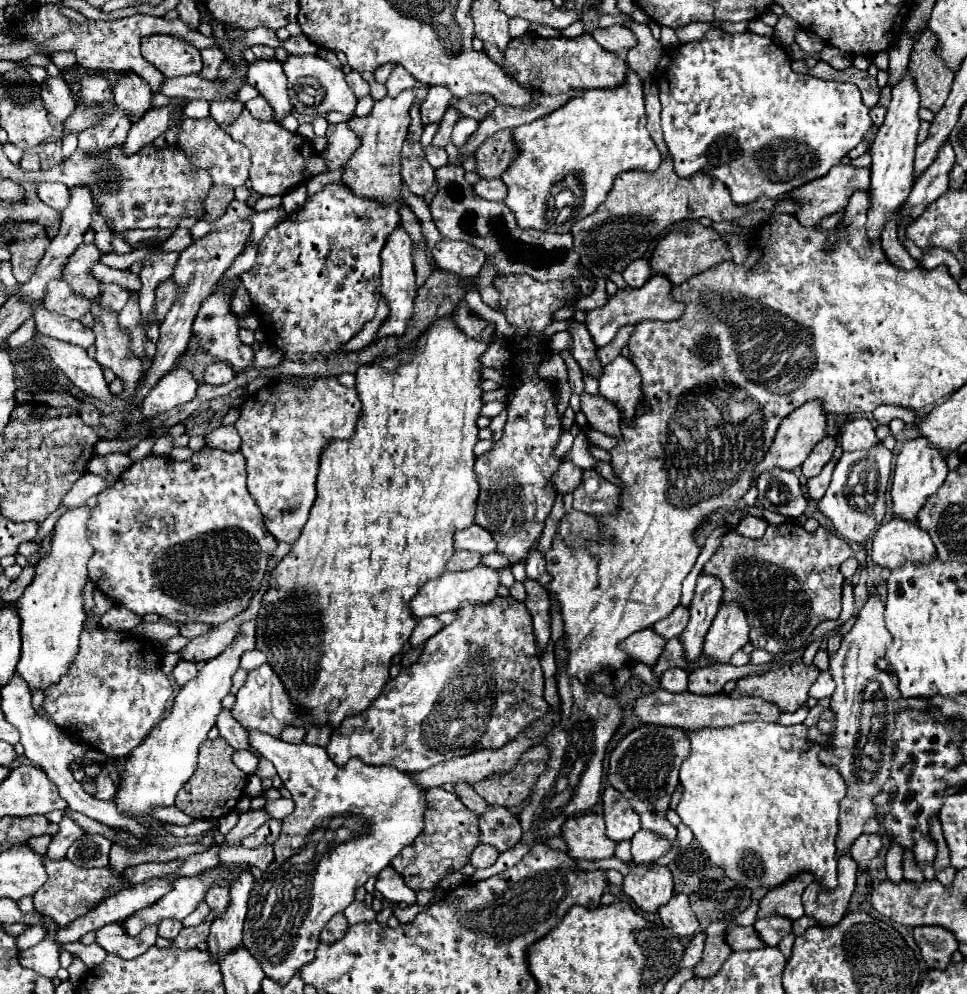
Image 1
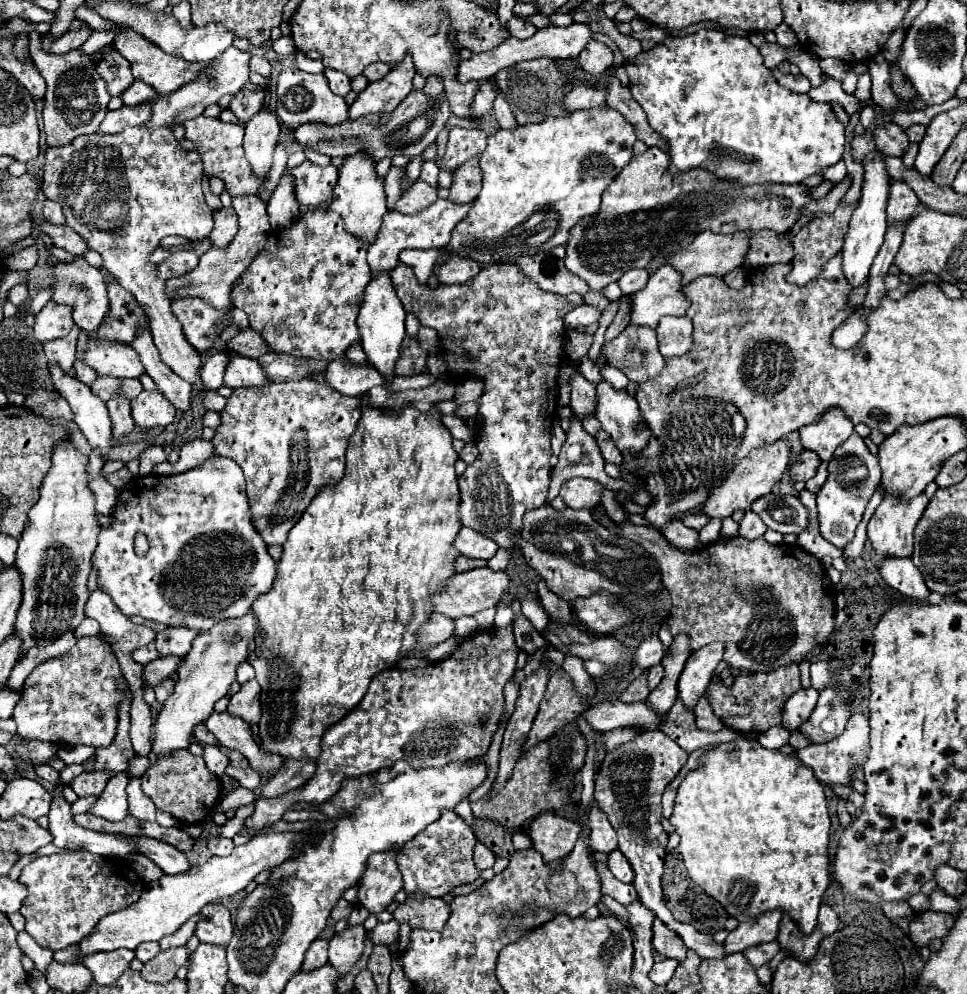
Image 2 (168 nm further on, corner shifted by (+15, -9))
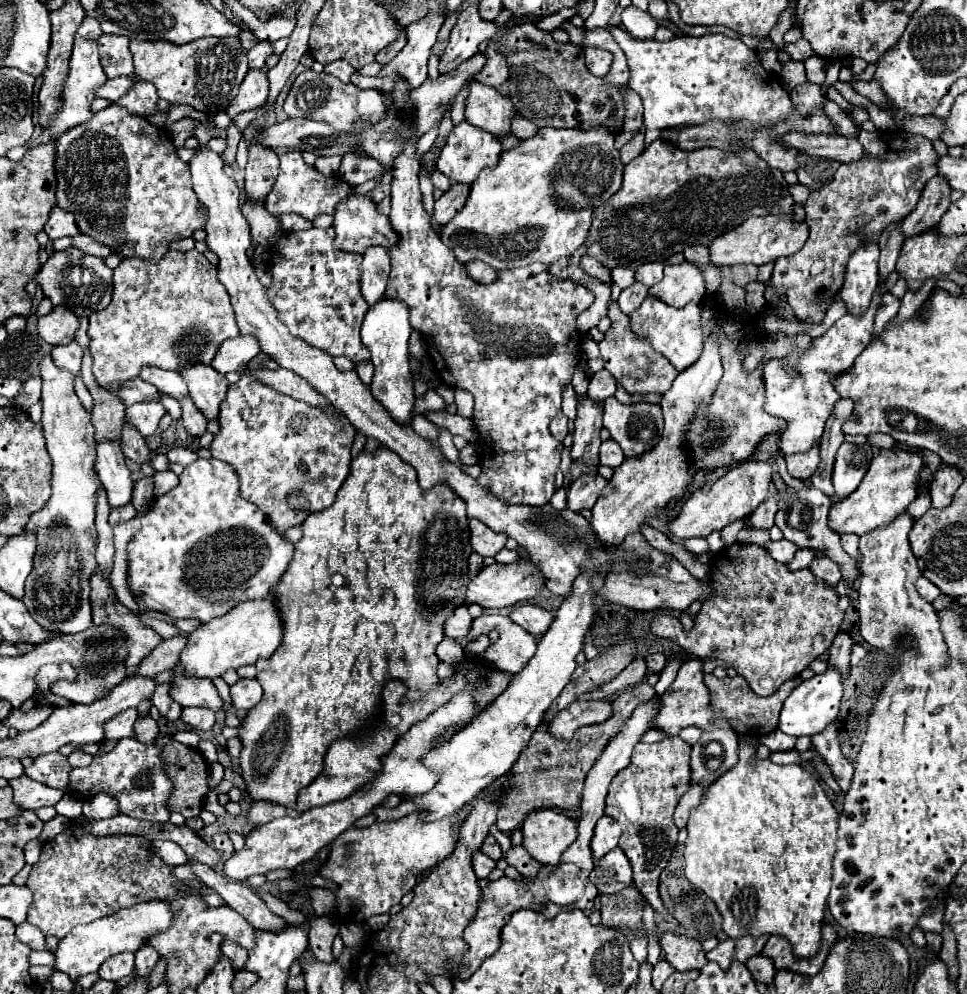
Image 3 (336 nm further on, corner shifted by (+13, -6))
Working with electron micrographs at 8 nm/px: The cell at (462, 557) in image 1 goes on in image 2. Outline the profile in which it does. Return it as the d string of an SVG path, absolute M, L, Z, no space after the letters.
M459 557L457 559L457 573L463 573L463 571L471 571L471 569L477 569L477 567L483 567L487 565L487 561L479 561L479 559L467 559L467 557Z

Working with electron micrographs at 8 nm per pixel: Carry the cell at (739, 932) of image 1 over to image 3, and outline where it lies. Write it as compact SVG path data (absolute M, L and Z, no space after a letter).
M673 736L663 742L645 744L639 742L631 754L627 768L619 770L613 778L607 794L605 814L611 816L623 830L619 848L625 852L633 866L633 882L647 904L653 906L667 922L679 926L679 922L667 912L659 896L659 874L669 862L669 856L677 844L679 828L673 822L673 810L679 798L689 788L689 754L691 746L681 738Z

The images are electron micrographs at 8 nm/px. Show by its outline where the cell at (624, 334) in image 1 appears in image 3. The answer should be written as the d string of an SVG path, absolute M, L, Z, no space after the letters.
M633 284L633 286L629 286L629 288L625 288L623 292L621 292L621 296L619 296L619 308L621 308L621 312L625 312L625 314L631 314L631 312L635 312L639 306L641 306L641 302L647 298L647 286L643 286L643 284Z

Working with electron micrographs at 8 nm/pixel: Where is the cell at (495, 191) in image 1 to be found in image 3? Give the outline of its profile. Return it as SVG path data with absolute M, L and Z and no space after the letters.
M371 246L363 254L363 274L361 274L361 294L369 304L375 304L383 298L387 278L391 272L389 248Z

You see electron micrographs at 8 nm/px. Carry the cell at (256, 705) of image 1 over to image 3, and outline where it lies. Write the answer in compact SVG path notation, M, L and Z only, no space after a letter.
M239 680L235 686L231 686L231 700L235 708L251 710L261 702L263 690L257 680Z

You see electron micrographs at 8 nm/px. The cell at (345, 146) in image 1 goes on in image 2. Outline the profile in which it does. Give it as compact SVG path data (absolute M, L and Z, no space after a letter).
M305 161L295 169L287 169L287 173L293 177L299 205L319 207L321 203L331 203L333 187L337 183L337 167L317 167Z

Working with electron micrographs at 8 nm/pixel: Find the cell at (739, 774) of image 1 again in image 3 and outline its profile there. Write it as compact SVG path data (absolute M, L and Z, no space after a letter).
M741 740L739 742L739 760L733 768L729 768L719 780L709 784L701 796L701 804L691 810L689 822L687 822L687 840L685 840L685 876L689 882L693 882L697 888L701 888L719 908L723 914L723 930L729 938L739 938L739 936L761 936L761 934L779 934L785 936L793 944L795 956L813 956L817 954L821 946L821 922L825 914L825 904L827 896L831 890L831 862L835 854L835 838L837 838L837 810L829 802L825 790L821 788L819 780L815 782L813 774L805 770L803 766L791 764L791 766L779 766L773 764L769 758L761 760L757 758L757 742L753 740Z

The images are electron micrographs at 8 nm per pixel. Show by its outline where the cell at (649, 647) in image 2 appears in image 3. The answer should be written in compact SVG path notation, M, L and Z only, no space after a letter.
M635 658L621 674L617 674L613 678L613 682L609 682L607 686L601 686L601 690L595 690L591 694L585 694L583 700L601 700L601 698L613 698L615 692L627 690L633 684L641 682L647 674L647 662L643 658Z

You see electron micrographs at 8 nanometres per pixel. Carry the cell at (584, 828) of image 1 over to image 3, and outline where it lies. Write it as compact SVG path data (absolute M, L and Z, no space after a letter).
M555 810L531 812L523 826L523 848L541 864L557 866L561 852L575 842L577 822Z

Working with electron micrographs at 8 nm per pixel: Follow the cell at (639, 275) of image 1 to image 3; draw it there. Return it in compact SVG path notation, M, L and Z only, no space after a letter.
M651 262L651 264L641 264L635 270L635 282L645 284L645 286L653 286L663 278L663 264L661 262Z

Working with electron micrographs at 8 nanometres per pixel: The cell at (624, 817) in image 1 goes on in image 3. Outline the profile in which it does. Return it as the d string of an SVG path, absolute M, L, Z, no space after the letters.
M601 816L599 824L595 826L595 834L591 840L591 850L593 850L593 858L603 858L609 850L613 850L619 842L621 836L621 828L615 820L611 820L609 816Z

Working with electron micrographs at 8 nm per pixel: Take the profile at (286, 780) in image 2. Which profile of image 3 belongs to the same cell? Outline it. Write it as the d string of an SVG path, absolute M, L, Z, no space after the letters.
M255 800L249 810L249 820L253 824L267 824L271 818L279 818L285 814L287 814L287 808L281 804L273 804L267 800Z

